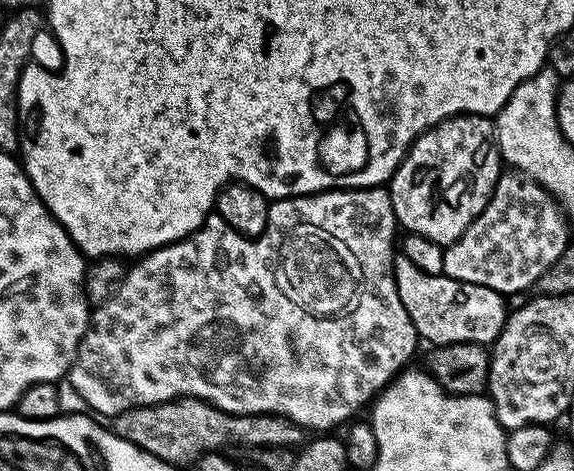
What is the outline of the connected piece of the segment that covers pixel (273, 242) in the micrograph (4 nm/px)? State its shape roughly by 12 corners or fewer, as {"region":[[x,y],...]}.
{"region":[[386,186],[212,213],[92,310],[96,416],[308,432],[410,364]]}

